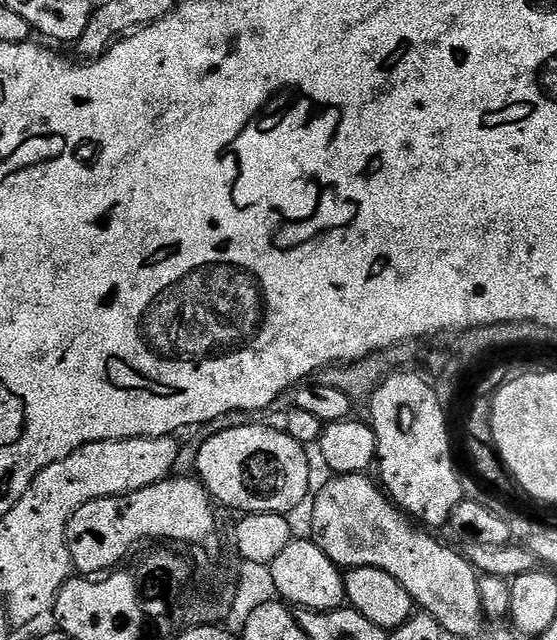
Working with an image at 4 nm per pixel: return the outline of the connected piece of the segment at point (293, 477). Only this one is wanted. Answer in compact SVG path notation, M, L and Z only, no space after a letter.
M233 426L230 430L221 430L218 434L208 435L205 438L205 443L202 450L199 452L196 477L199 479L202 486L209 491L210 495L218 503L221 502L225 506L230 506L233 510L241 510L242 515L246 514L283 514L288 515L289 510L293 510L301 501L308 499L311 494L309 490L309 458L305 455L306 447L302 443L296 442L284 429L272 430L269 426Z

